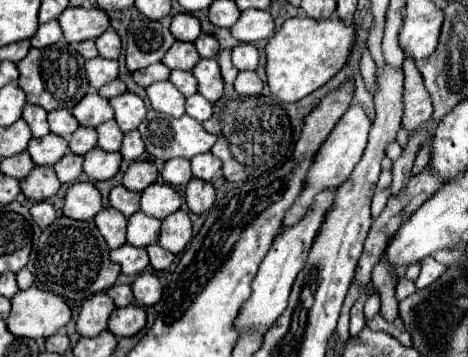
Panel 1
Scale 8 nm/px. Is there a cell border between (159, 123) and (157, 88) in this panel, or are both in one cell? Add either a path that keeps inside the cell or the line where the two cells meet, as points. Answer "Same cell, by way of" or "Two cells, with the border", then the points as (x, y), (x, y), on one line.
Two cells, with the border (152, 109), (156, 110), (157, 112), (162, 112), (163, 114), (168, 114), (172, 117), (181, 117), (183, 116), (183, 114), (186, 113)

